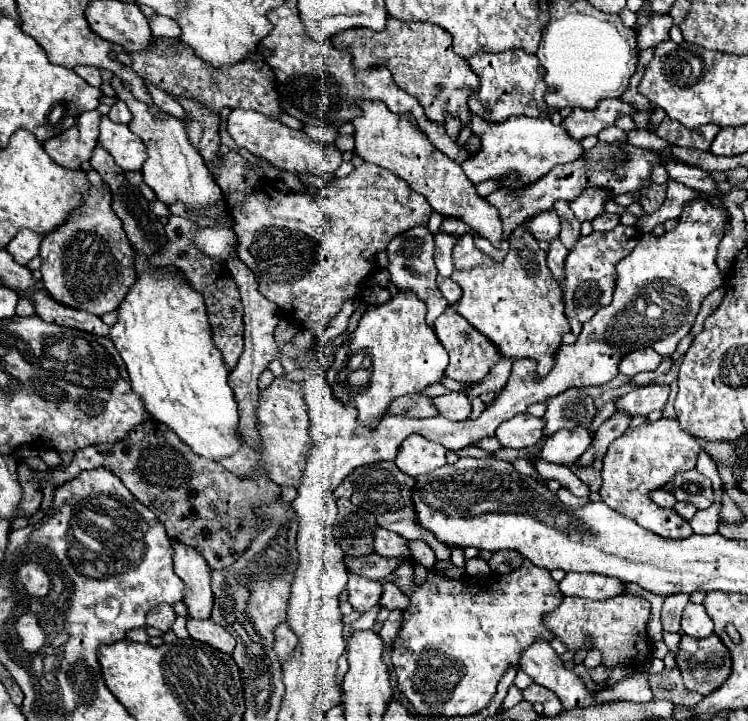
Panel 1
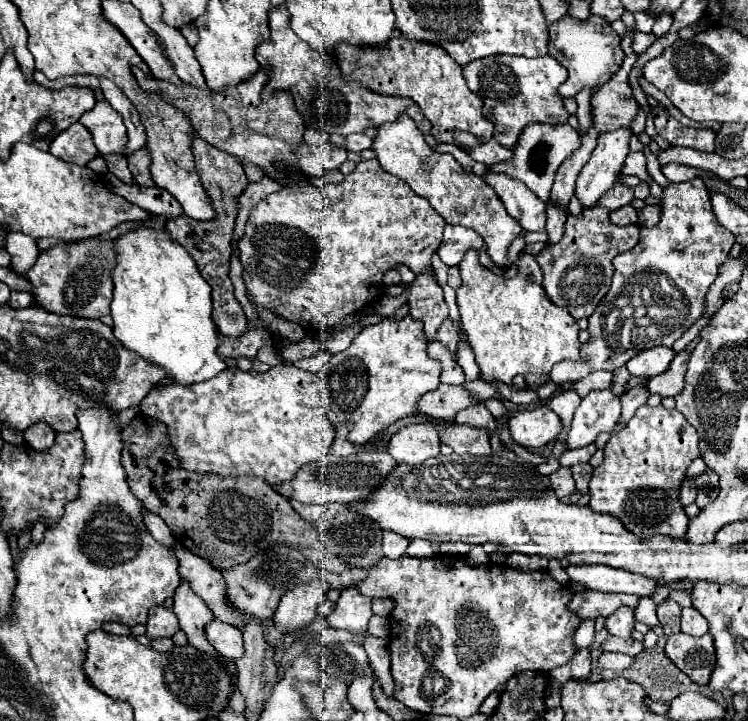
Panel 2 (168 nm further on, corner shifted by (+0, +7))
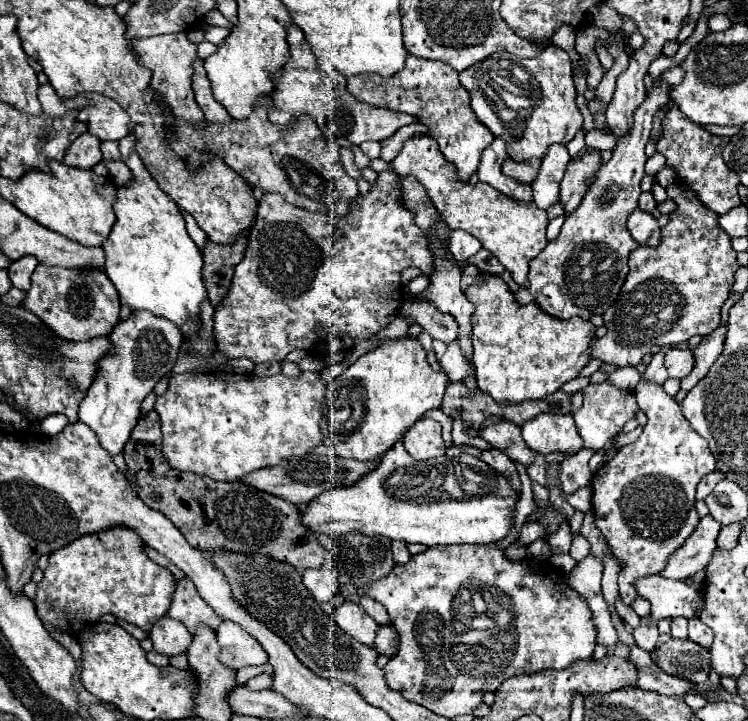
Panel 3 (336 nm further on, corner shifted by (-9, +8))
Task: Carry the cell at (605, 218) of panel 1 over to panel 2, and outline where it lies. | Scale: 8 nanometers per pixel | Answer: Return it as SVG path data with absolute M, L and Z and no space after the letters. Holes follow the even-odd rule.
M625 205L617 211L613 211L609 217L611 217L611 221L615 221L615 225L639 225L637 211L631 205Z

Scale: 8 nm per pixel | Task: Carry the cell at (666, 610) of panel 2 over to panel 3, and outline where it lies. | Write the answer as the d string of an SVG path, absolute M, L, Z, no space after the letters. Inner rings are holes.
M682 616L680 618L672 618L672 636L674 638L688 638L688 620L684 620Z

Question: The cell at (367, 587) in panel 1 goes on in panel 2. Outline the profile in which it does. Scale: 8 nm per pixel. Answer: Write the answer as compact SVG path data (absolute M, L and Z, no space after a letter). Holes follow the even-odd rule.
M343 589L335 609L329 613L327 623L333 629L343 629L349 633L365 633L371 619L371 599L361 595L357 589Z

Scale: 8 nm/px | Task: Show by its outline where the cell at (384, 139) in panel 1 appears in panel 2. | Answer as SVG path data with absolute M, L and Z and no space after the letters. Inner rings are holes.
M399 117L395 123L381 125L377 129L377 137L373 139L373 149L383 171L403 179L419 197L425 197L431 207L445 219L445 223L463 225L479 233L493 263L497 267L507 267L507 249L523 229L505 211L503 201L481 177L475 173L465 173L453 155L431 149L411 117Z

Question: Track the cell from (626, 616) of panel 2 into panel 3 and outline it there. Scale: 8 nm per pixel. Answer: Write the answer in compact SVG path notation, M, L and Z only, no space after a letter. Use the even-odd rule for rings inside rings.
M642 378L634 394L640 410L648 416L644 432L636 442L620 448L592 478L596 526L604 534L614 556L624 564L618 584L620 600L626 606L632 606L636 600L632 580L636 580L636 576L658 574L668 562L668 556L676 552L696 528L700 520L694 506L696 484L704 474L716 468L716 458L712 456L708 442L690 428L680 404L676 404L662 386Z

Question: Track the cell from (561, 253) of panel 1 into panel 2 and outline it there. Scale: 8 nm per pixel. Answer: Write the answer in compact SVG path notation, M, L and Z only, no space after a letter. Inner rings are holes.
M547 203L547 227L545 229L549 233L549 243L557 243L563 237L565 219L567 219L567 213L563 213L563 209L559 209L559 205Z

